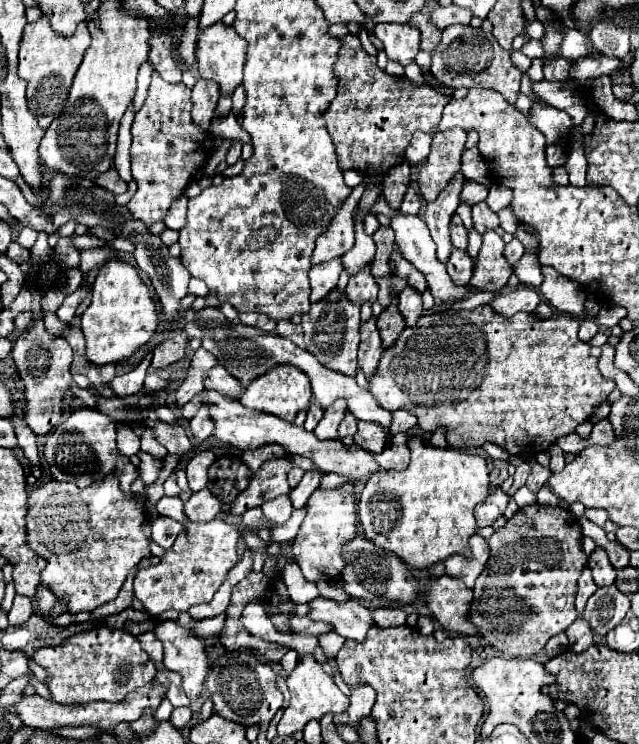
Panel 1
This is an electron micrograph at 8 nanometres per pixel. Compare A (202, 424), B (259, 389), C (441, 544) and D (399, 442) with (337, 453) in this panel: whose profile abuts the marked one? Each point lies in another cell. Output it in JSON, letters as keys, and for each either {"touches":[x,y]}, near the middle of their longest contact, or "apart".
{"A":{"touches":[210,416]},"B":{"touches":[264,412]},"C":{"touches":[370,473]},"D":{"touches":[376,461]}}

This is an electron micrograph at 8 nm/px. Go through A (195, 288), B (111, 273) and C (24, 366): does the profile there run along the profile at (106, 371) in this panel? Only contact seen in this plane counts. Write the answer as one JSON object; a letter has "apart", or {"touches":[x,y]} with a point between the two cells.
{"A":"apart","B":{"touches":[98,364]},"C":{"touches":[71,362]}}

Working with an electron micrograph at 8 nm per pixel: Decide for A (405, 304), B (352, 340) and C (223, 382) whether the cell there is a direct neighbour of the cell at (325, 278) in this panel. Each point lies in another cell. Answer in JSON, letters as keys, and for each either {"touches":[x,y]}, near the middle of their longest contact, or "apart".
{"A":"apart","B":{"touches":[324,296]},"C":"apart"}

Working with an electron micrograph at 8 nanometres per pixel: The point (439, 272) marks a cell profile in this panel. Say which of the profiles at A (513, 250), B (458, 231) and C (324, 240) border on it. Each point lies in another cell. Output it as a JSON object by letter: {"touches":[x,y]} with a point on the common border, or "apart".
{"A":"apart","B":"apart","C":"apart"}

